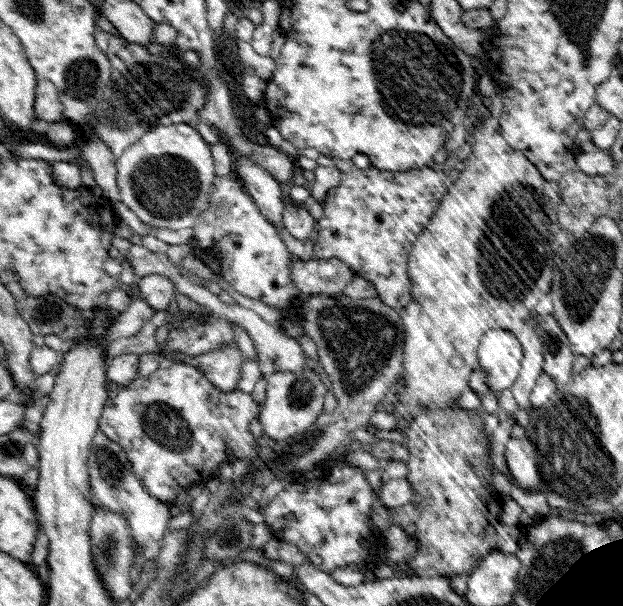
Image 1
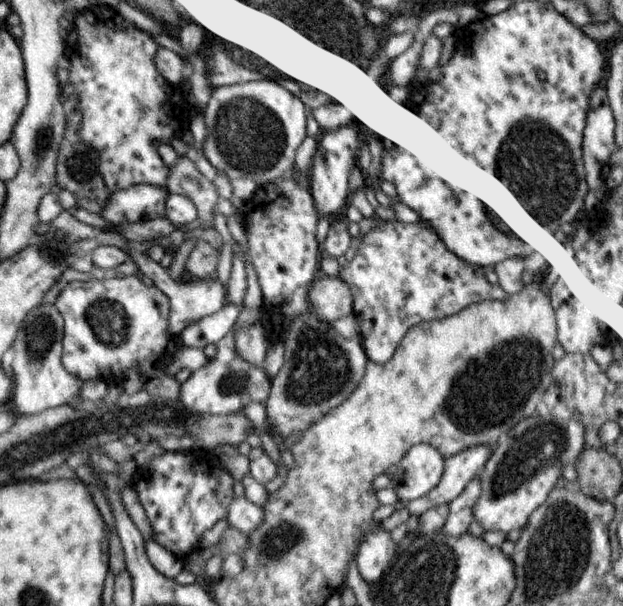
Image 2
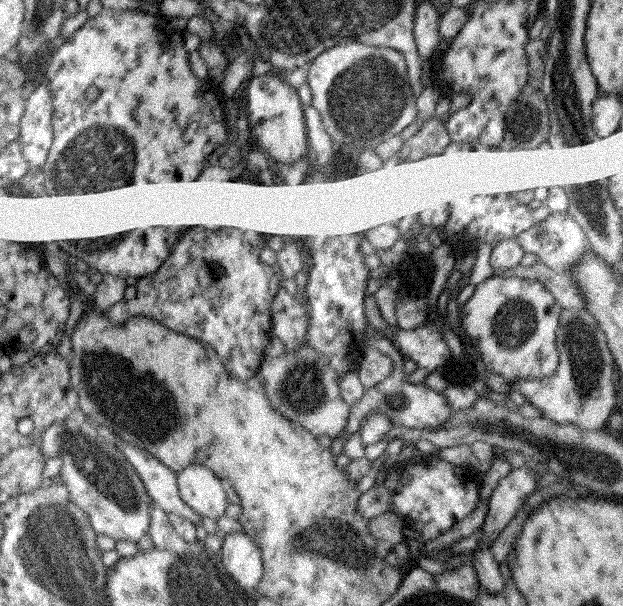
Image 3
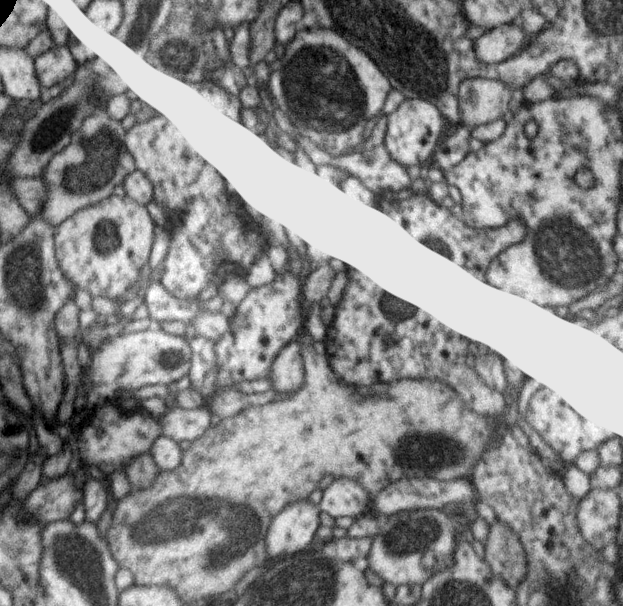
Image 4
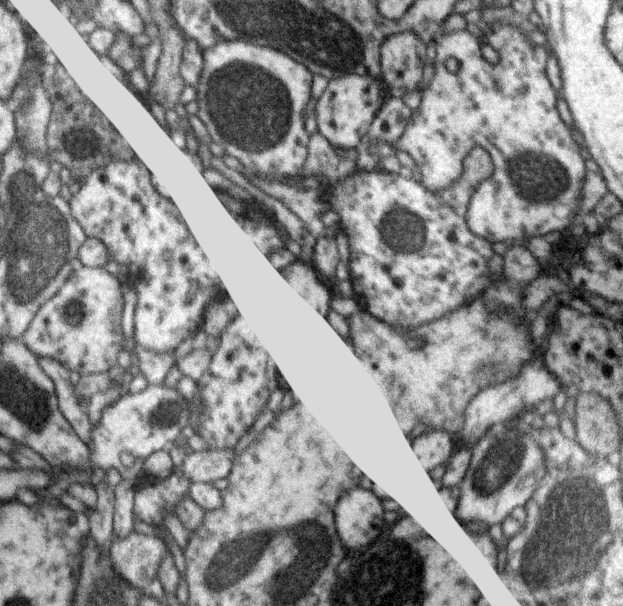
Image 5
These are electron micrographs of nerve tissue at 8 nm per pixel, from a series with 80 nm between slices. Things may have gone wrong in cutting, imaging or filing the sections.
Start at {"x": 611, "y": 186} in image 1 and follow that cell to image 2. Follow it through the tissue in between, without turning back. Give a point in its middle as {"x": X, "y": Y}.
{"x": 578, "y": 388}

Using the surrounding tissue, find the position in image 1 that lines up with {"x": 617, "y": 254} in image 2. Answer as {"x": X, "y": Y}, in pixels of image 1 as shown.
{"x": 529, "y": 92}

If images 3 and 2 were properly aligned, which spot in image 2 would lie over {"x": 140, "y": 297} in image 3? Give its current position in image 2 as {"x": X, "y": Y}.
{"x": 478, "y": 283}

